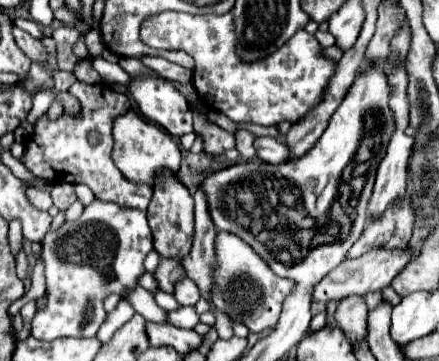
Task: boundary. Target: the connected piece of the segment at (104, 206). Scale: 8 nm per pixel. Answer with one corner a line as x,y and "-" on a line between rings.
94,199
84,213
74,221
64,221
56,231
48,231
40,243
40,261
44,263
46,277
46,305
38,309
32,319
32,337
40,341
52,341
58,337
94,337
106,319
104,299
112,293
126,297
138,285
138,279
146,273
144,259
152,251
152,233
146,221
146,211
122,207
118,203
106,203

